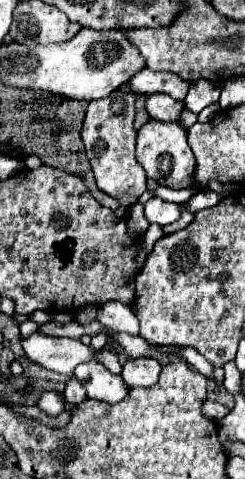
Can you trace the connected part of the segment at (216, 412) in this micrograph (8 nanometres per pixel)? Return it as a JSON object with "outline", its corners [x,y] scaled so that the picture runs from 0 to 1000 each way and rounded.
{"outline":[[[829,835],[829,848],[820,848],[829,864],[878,881],[894,881],[910,868],[927,868],[927,852],[886,843],[886,839],[861,839],[861,835]]]}

